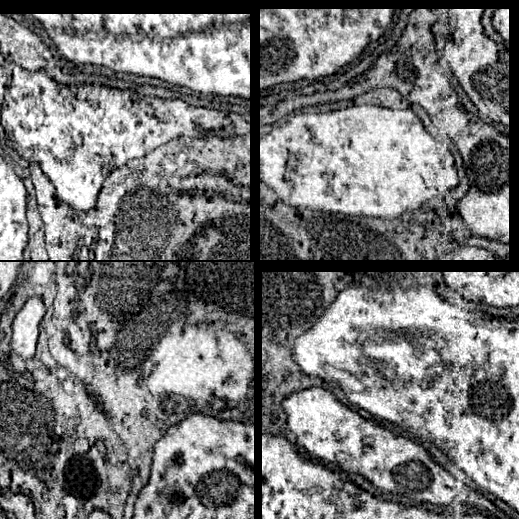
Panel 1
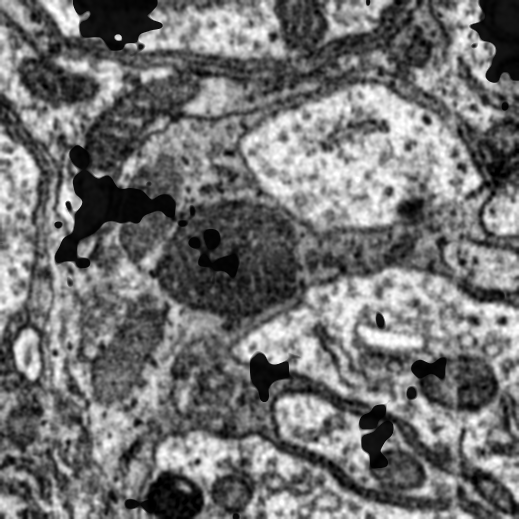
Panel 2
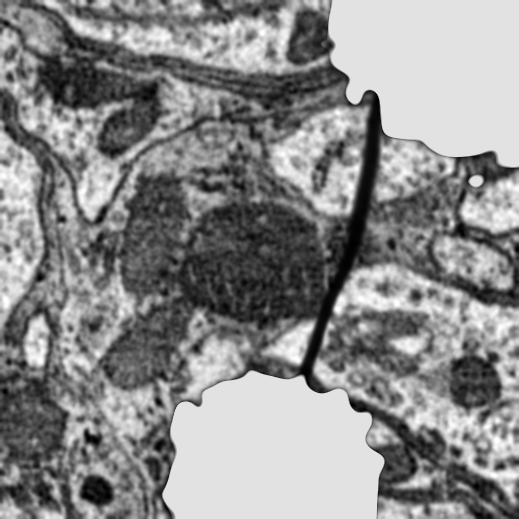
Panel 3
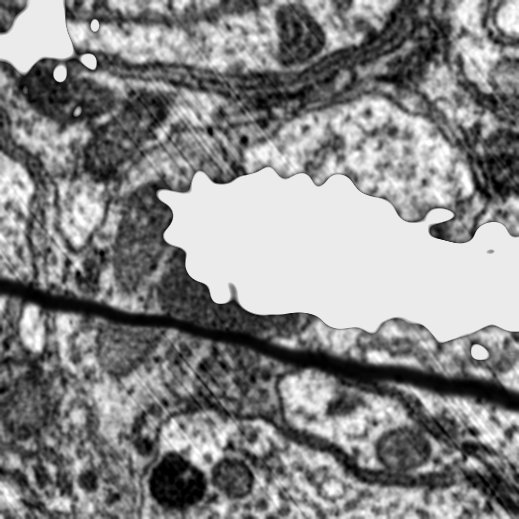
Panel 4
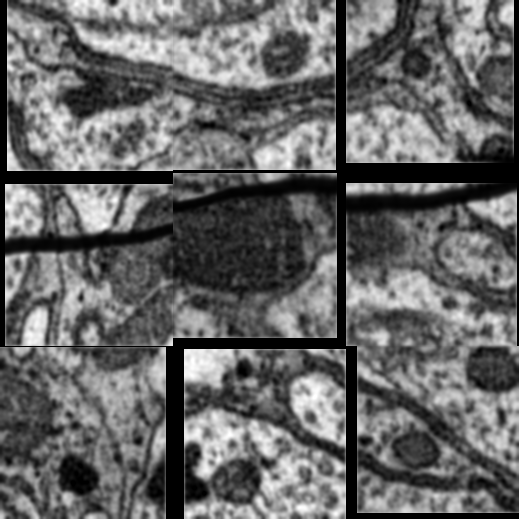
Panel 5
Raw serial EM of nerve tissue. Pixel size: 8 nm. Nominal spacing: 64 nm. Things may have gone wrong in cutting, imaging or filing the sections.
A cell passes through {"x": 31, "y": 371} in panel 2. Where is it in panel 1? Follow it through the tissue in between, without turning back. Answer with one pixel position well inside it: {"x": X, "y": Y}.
{"x": 25, "y": 340}

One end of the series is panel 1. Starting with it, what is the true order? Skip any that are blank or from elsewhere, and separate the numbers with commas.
1, 5, 3, 4, 2

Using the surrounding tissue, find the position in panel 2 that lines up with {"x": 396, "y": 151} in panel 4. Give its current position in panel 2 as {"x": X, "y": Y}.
{"x": 398, "y": 141}

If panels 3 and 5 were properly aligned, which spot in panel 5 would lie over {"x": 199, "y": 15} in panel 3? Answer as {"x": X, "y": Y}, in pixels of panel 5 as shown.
{"x": 178, "y": 19}

